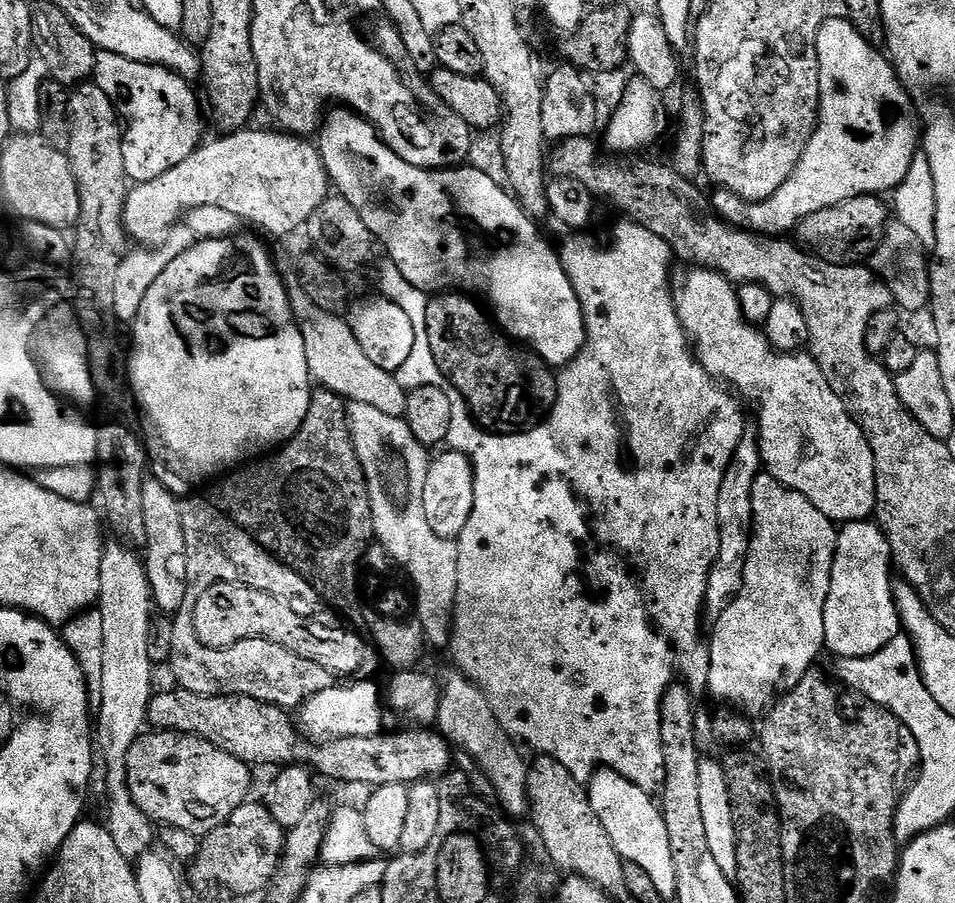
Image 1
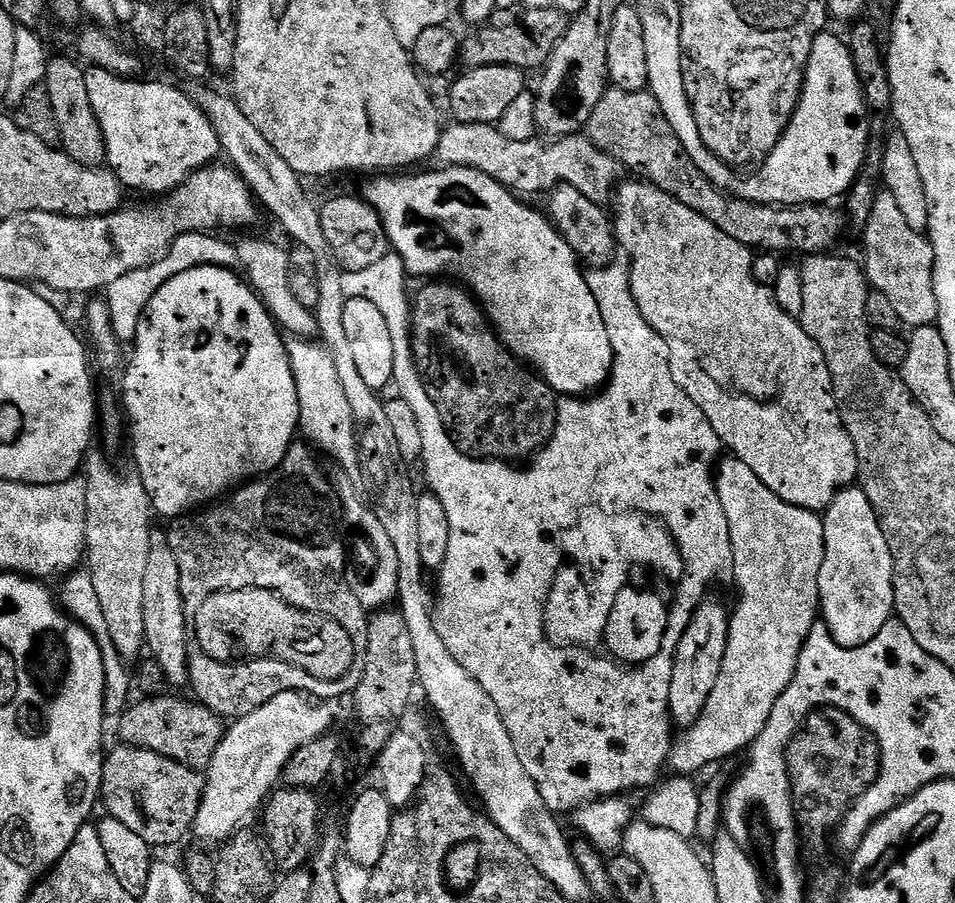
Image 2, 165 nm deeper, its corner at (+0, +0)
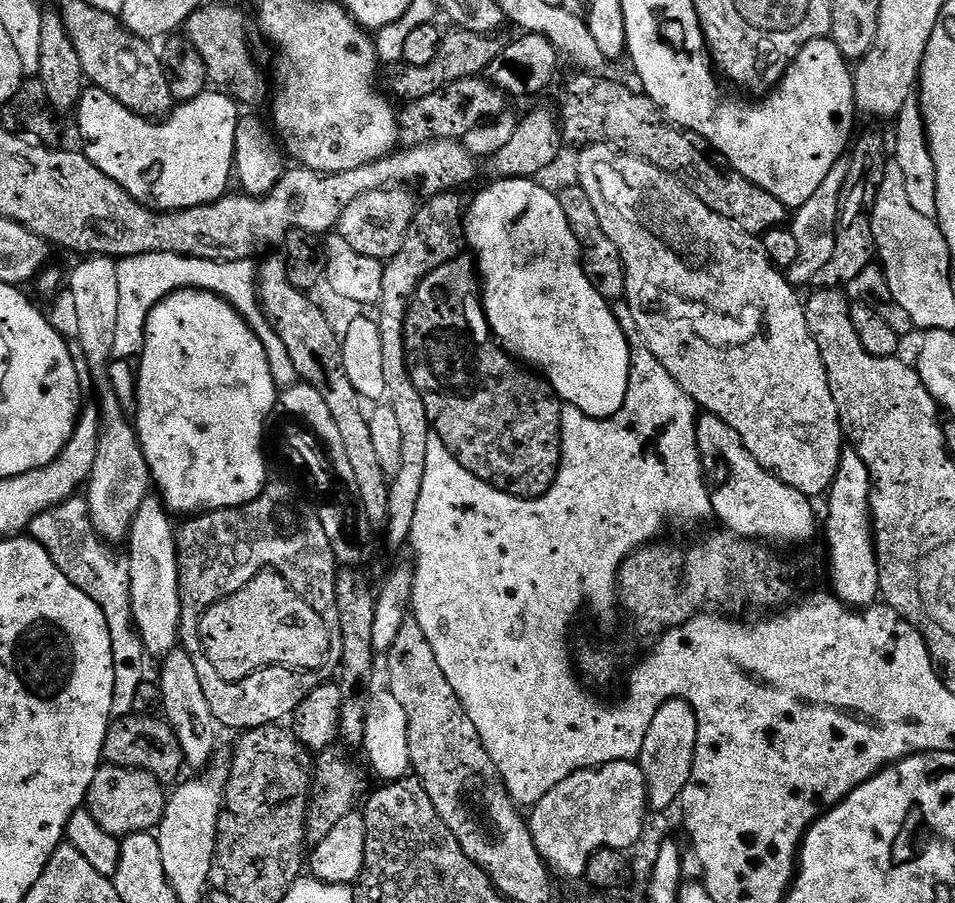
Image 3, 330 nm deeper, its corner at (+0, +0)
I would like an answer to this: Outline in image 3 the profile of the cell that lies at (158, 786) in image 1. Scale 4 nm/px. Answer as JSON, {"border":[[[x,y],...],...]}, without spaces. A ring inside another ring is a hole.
{"border":[[[105,763],[94,774],[94,782],[90,782],[86,801],[88,813],[92,815],[94,822],[98,822],[98,826],[102,826],[106,834],[117,838],[159,829],[167,804],[165,785],[155,780],[149,772],[116,767],[110,763]]]}

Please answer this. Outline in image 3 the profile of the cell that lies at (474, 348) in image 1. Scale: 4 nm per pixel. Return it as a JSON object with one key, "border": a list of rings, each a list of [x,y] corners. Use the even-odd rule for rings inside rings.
{"border":[[[467,255],[438,266],[418,286],[406,320],[408,369],[426,406],[433,433],[442,438],[463,468],[482,482],[522,500],[545,496],[560,472],[562,401],[547,380],[521,367],[494,339],[484,316],[478,264]]]}

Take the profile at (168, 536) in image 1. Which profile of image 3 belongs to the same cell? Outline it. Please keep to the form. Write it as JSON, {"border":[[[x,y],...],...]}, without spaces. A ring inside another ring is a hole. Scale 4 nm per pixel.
{"border":[[[178,646],[169,656],[163,657],[160,668],[160,677],[158,683],[162,690],[162,709],[163,719],[168,721],[169,726],[174,730],[174,734],[178,738],[178,746],[180,753],[184,755],[185,765],[190,769],[203,770],[213,763],[212,755],[216,752],[216,732],[218,733],[218,725],[214,714],[210,714],[210,705],[206,703],[206,693],[202,691],[202,682],[198,679],[198,669],[194,666],[194,658],[191,651],[187,647]]]}

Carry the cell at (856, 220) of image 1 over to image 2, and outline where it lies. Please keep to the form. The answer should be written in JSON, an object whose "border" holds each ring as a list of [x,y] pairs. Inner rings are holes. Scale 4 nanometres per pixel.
{"border":[[[609,87],[608,91],[604,93],[604,97],[598,102],[598,106],[594,106],[594,110],[588,114],[586,135],[588,139],[594,142],[594,146],[598,150],[602,150],[606,154],[613,156],[621,169],[628,171],[629,168],[629,170],[632,171],[631,175],[633,177],[652,184],[658,190],[662,190],[666,194],[670,194],[678,202],[682,202],[682,206],[690,206],[690,210],[702,214],[702,218],[706,218],[710,222],[714,222],[714,226],[718,226],[718,230],[722,230],[722,234],[730,234],[730,238],[734,238],[734,242],[742,242],[742,246],[746,246],[747,248],[763,250],[768,254],[785,254],[784,252],[800,252],[799,254],[828,254],[835,249],[832,247],[839,242],[840,235],[844,232],[844,220],[846,224],[846,216],[841,209],[840,213],[838,209],[832,208],[836,206],[829,206],[828,204],[755,204],[749,200],[737,200],[729,195],[727,191],[717,188],[716,185],[709,182],[707,176],[702,174],[702,170],[698,170],[698,166],[694,166],[694,162],[690,158],[690,154],[686,154],[682,142],[678,142],[678,134],[674,134],[674,130],[670,130],[670,122],[666,122],[666,114],[662,114],[662,106],[658,106],[658,98],[654,98],[651,91],[631,92],[630,90]]]}

